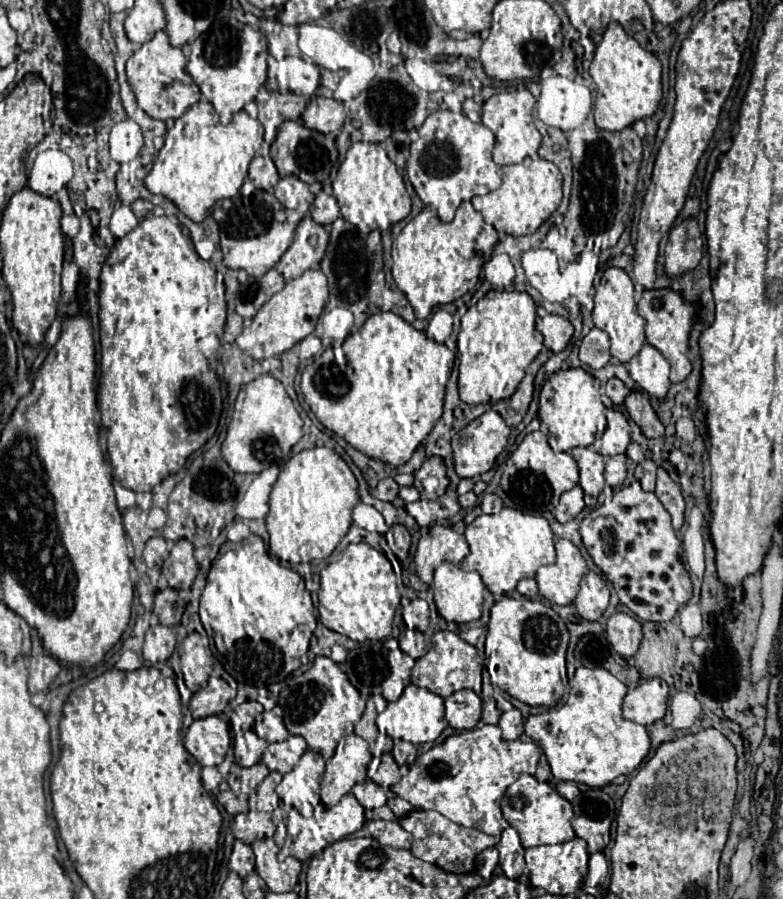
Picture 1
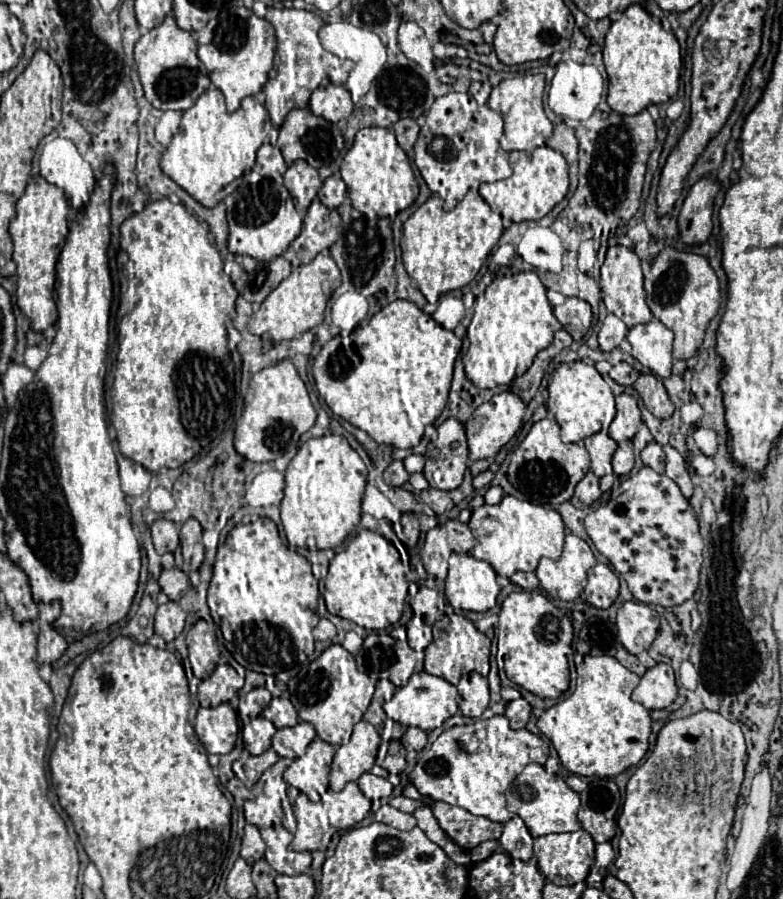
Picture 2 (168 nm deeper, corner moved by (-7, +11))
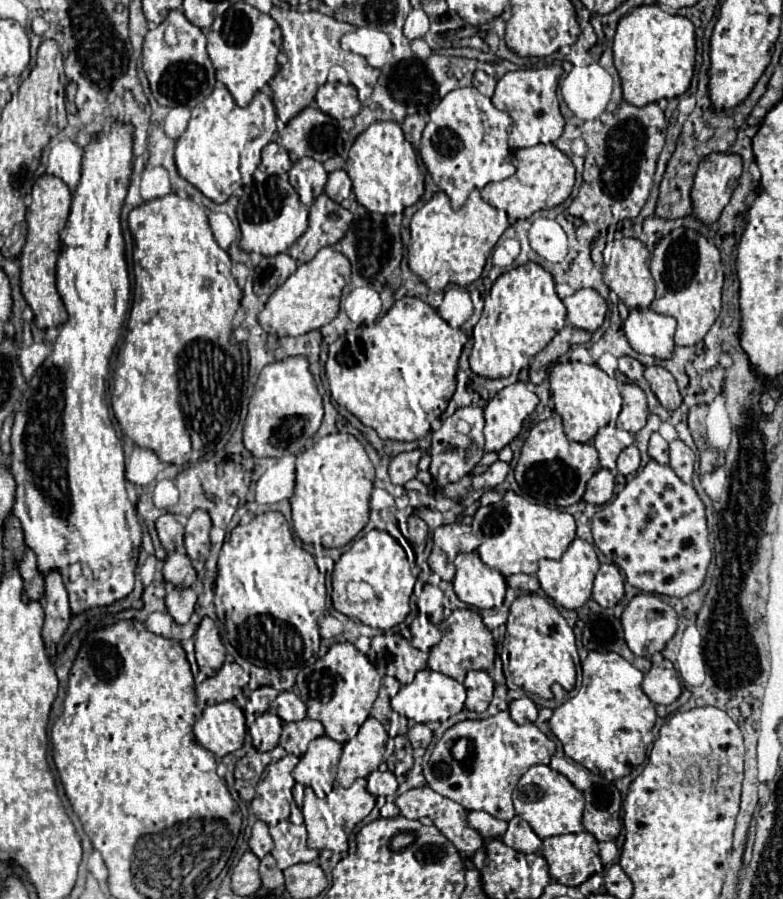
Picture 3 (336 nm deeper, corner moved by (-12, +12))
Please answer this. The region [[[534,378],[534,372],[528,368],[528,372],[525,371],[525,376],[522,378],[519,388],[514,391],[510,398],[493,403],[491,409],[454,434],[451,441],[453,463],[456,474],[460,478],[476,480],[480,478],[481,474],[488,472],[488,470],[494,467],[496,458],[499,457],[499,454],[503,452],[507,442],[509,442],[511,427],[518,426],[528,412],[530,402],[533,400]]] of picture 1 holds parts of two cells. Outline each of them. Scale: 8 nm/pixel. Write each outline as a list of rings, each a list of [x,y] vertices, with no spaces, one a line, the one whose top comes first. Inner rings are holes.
[[[528,368],[528,372],[525,371],[525,376],[514,394],[510,398],[500,400],[491,405],[491,409],[498,412],[509,427],[518,426],[522,422],[524,415],[527,414],[530,402],[533,400],[534,378],[534,372]]]
[[[489,409],[472,420],[467,426],[457,431],[452,437],[451,448],[453,450],[453,463],[456,469],[456,474],[460,478],[480,478],[481,474],[488,472],[494,467],[496,458],[503,452],[509,442],[508,438],[511,434],[511,427],[507,425],[504,418],[495,412],[494,409]]]

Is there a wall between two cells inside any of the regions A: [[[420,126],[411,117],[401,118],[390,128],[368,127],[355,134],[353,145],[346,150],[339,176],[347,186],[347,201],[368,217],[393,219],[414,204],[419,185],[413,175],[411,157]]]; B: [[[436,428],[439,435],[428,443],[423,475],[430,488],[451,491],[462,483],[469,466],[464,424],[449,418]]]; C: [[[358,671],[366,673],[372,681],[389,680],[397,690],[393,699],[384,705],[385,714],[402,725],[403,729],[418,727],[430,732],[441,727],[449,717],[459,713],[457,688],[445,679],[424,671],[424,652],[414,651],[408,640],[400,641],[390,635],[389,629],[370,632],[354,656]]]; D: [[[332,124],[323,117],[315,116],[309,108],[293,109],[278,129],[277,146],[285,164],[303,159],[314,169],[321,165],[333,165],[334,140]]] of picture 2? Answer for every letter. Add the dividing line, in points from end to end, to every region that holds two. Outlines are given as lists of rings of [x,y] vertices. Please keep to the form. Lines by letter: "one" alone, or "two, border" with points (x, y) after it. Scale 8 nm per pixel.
A: two, border (391, 128), (397, 144), (410, 157)
B: one
C: two, border (423, 670), (415, 672), (403, 686), (397, 688)
D: one

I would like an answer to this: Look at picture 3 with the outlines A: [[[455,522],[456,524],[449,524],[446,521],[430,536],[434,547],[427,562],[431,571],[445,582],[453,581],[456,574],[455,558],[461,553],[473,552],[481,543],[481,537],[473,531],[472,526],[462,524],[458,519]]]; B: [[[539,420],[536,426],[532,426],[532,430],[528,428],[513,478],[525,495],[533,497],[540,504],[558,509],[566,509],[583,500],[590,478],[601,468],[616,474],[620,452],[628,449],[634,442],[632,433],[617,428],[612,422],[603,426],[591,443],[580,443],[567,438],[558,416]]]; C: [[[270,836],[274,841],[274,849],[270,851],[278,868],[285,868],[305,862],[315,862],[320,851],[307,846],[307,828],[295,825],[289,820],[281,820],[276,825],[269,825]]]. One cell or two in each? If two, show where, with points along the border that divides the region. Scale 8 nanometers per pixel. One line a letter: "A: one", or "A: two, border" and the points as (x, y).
A: one
B: two, border (592, 442), (598, 455), (601, 467)
C: one

